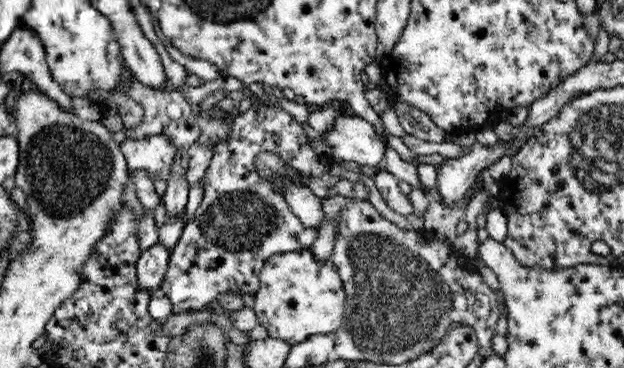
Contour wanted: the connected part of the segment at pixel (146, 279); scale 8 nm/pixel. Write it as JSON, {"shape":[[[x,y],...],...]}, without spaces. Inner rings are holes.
{"shape":[[[156,242],[152,247],[144,250],[136,263],[136,276],[141,289],[149,291],[153,296],[161,289],[166,269],[168,269],[168,257],[170,249]]]}

